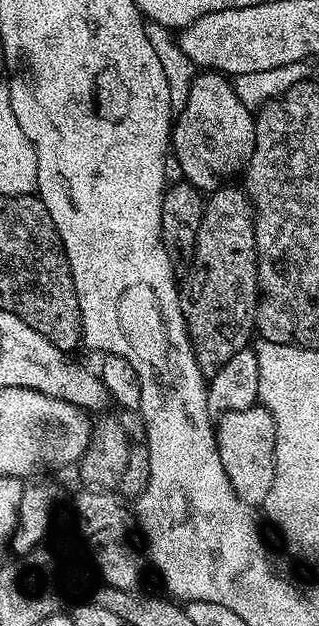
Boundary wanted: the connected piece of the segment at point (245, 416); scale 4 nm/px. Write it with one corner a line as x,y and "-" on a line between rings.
260,404
242,410
226,410
216,419
215,433
217,451
235,492
249,506
260,507
267,500
267,492
271,492
271,480
275,480
275,424
271,412

